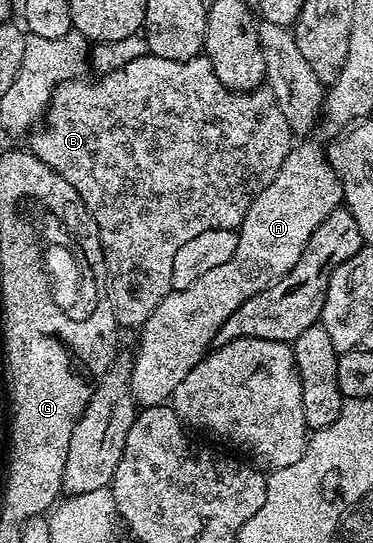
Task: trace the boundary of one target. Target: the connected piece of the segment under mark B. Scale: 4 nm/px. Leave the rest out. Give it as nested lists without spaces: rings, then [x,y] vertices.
[[[145,55],[131,59],[130,63],[126,63],[120,70],[102,73],[92,79],[93,81],[73,79],[60,82],[52,92],[48,112],[45,113],[42,124],[27,138],[29,141],[26,145],[35,157],[46,163],[46,167],[58,171],[58,175],[62,175],[62,179],[66,179],[66,183],[70,183],[70,187],[78,191],[82,203],[86,203],[100,232],[100,246],[108,268],[108,287],[116,324],[120,327],[139,327],[146,323],[146,319],[150,319],[150,315],[154,315],[154,307],[158,307],[158,303],[162,303],[162,299],[166,299],[166,295],[172,292],[174,255],[178,255],[178,250],[190,239],[202,235],[202,231],[239,230],[246,211],[250,211],[252,200],[266,187],[270,187],[270,179],[278,175],[278,167],[282,167],[286,155],[290,155],[294,134],[290,123],[286,123],[286,115],[282,115],[282,107],[278,107],[278,99],[274,99],[274,91],[267,87],[252,89],[248,93],[236,93],[233,89],[227,89],[218,80],[218,75],[214,75],[214,67],[210,67],[207,57],[203,55],[189,61]]]

